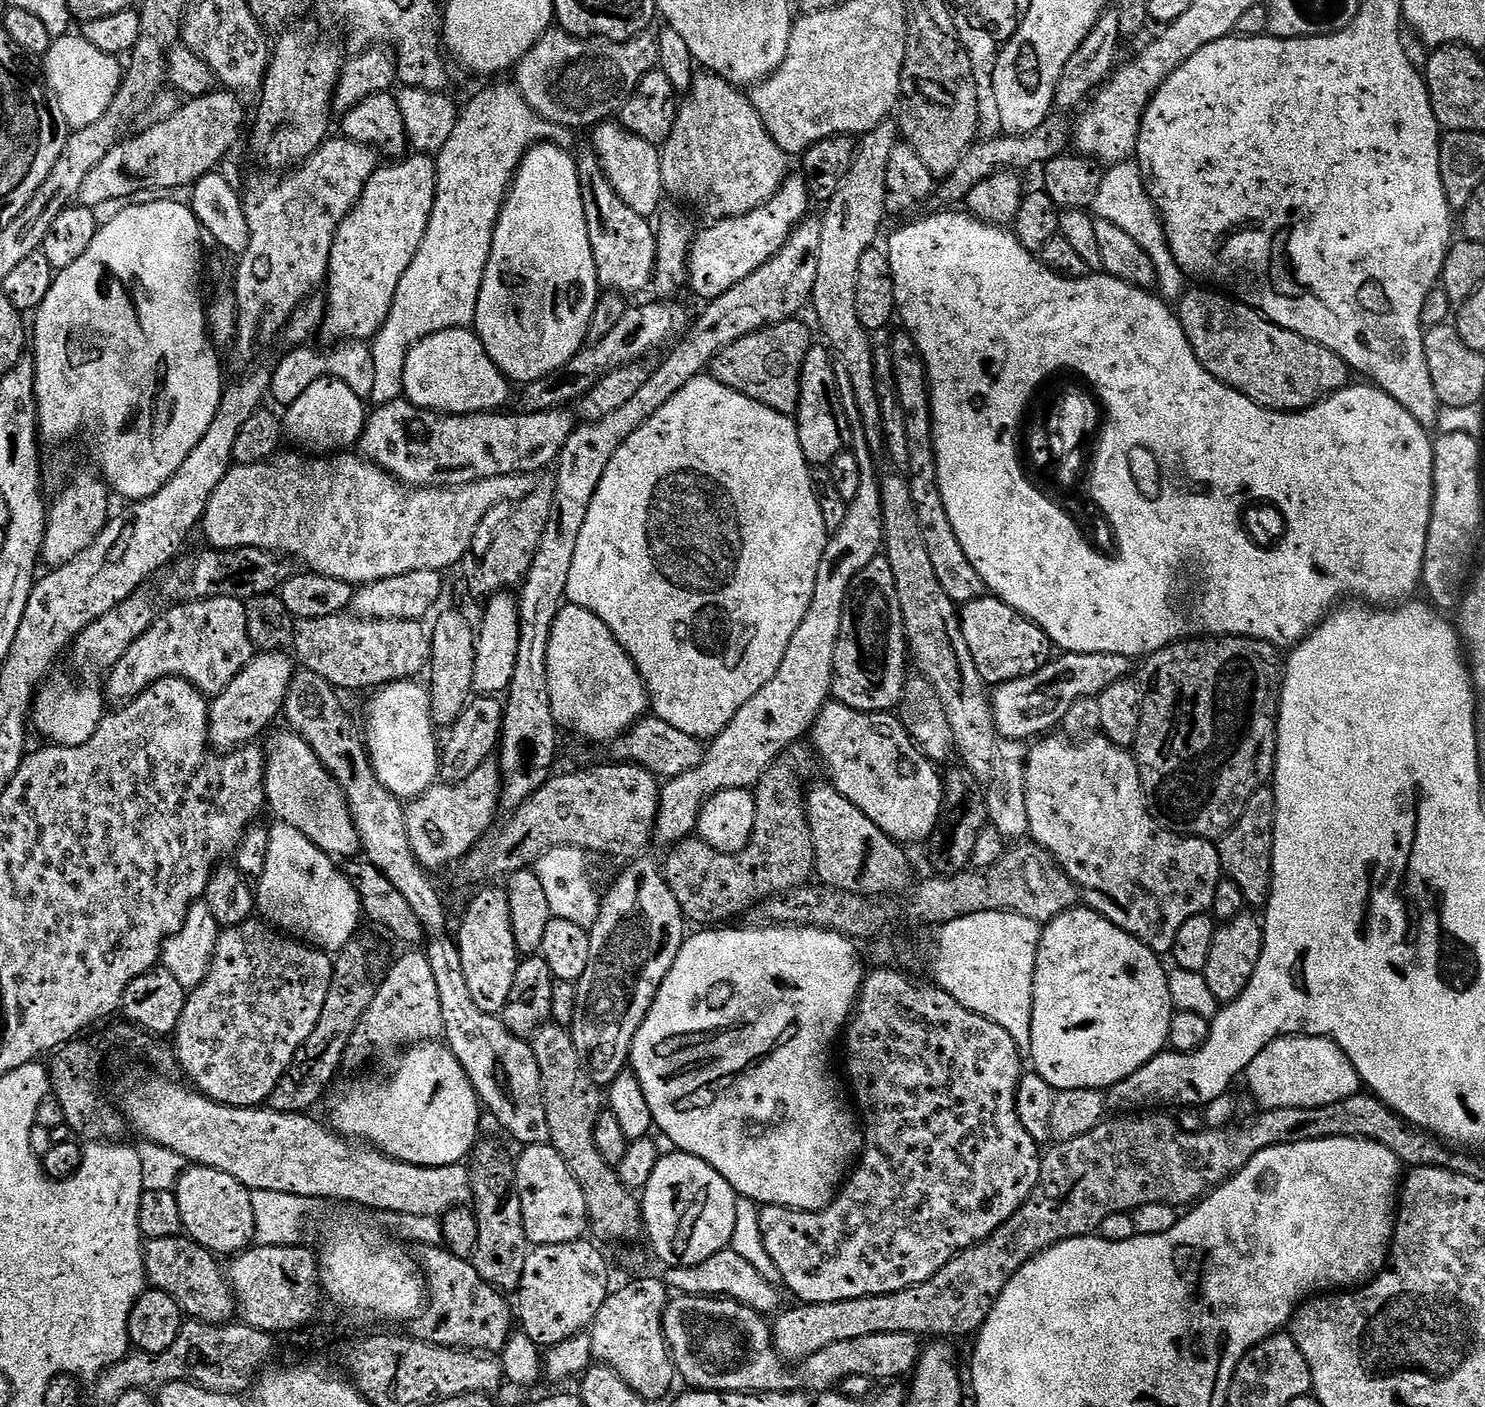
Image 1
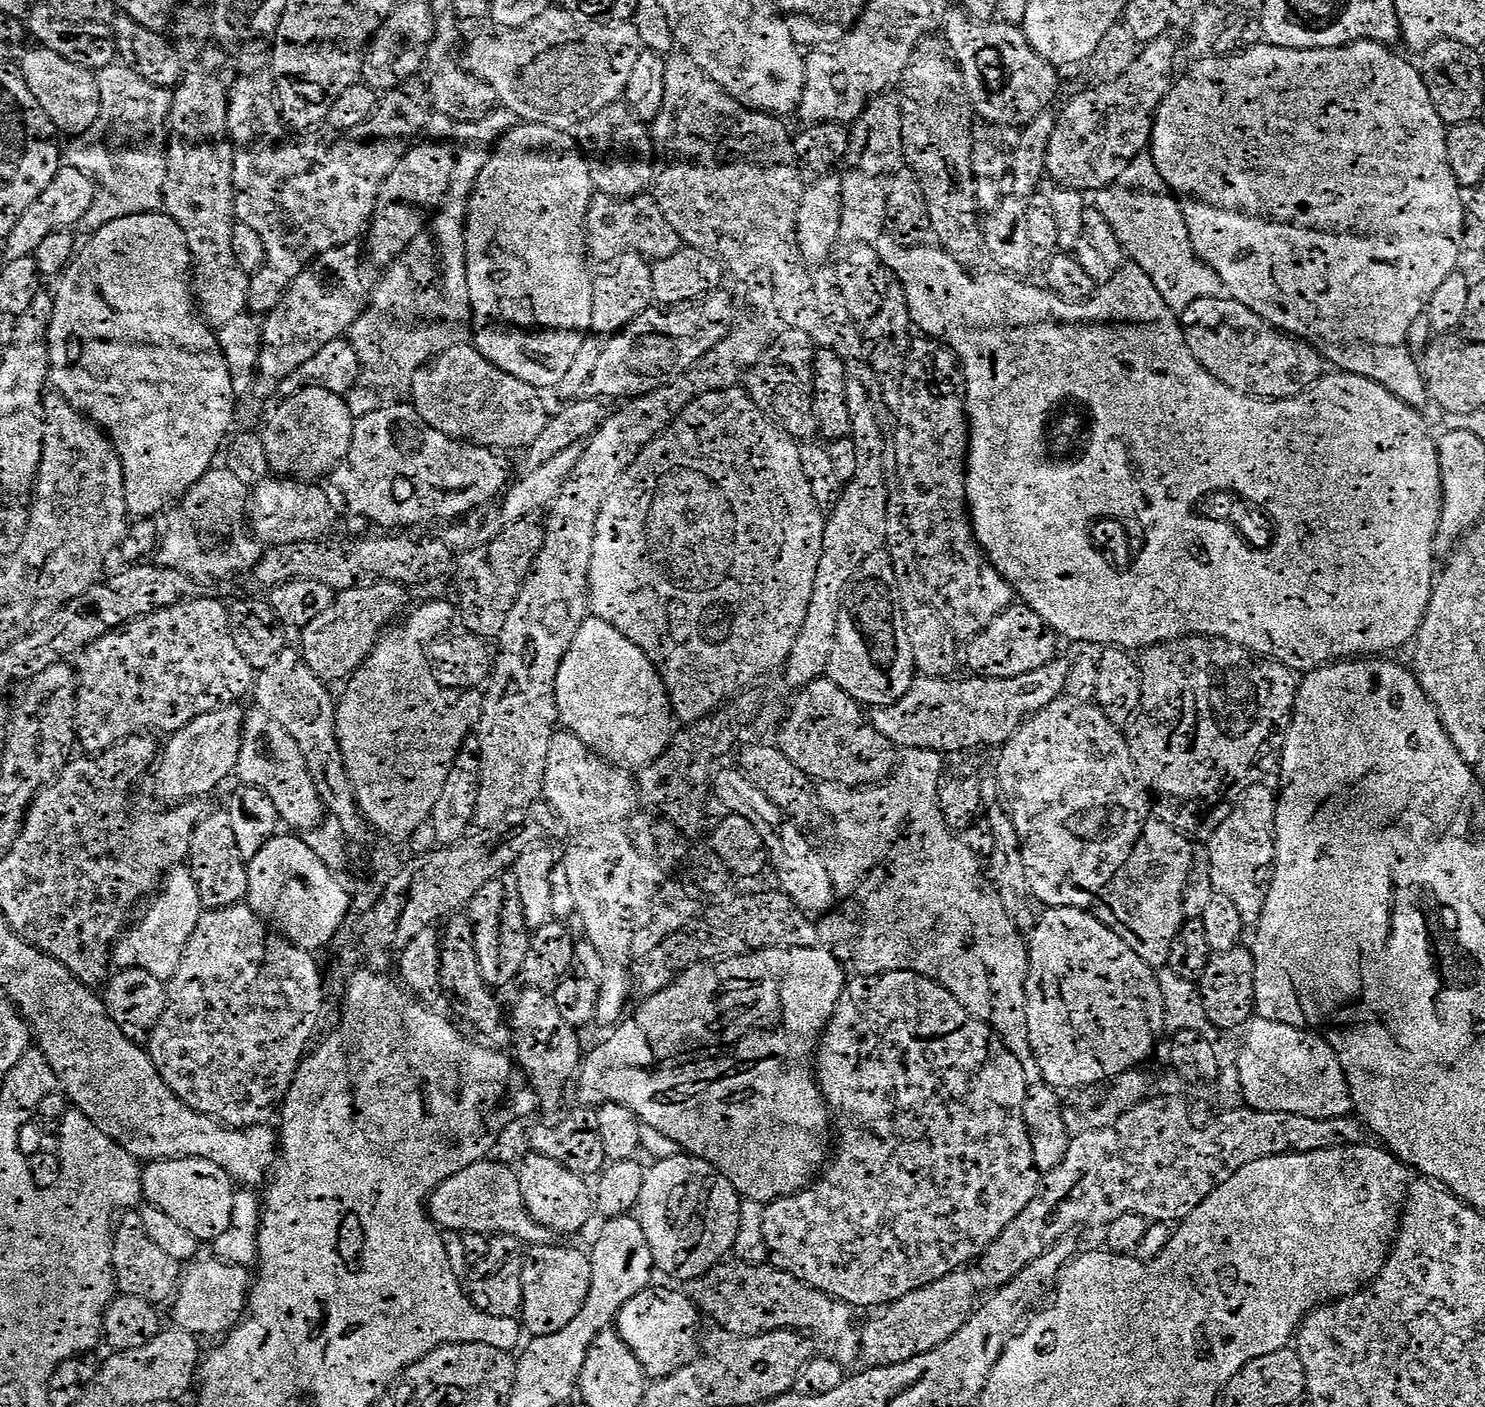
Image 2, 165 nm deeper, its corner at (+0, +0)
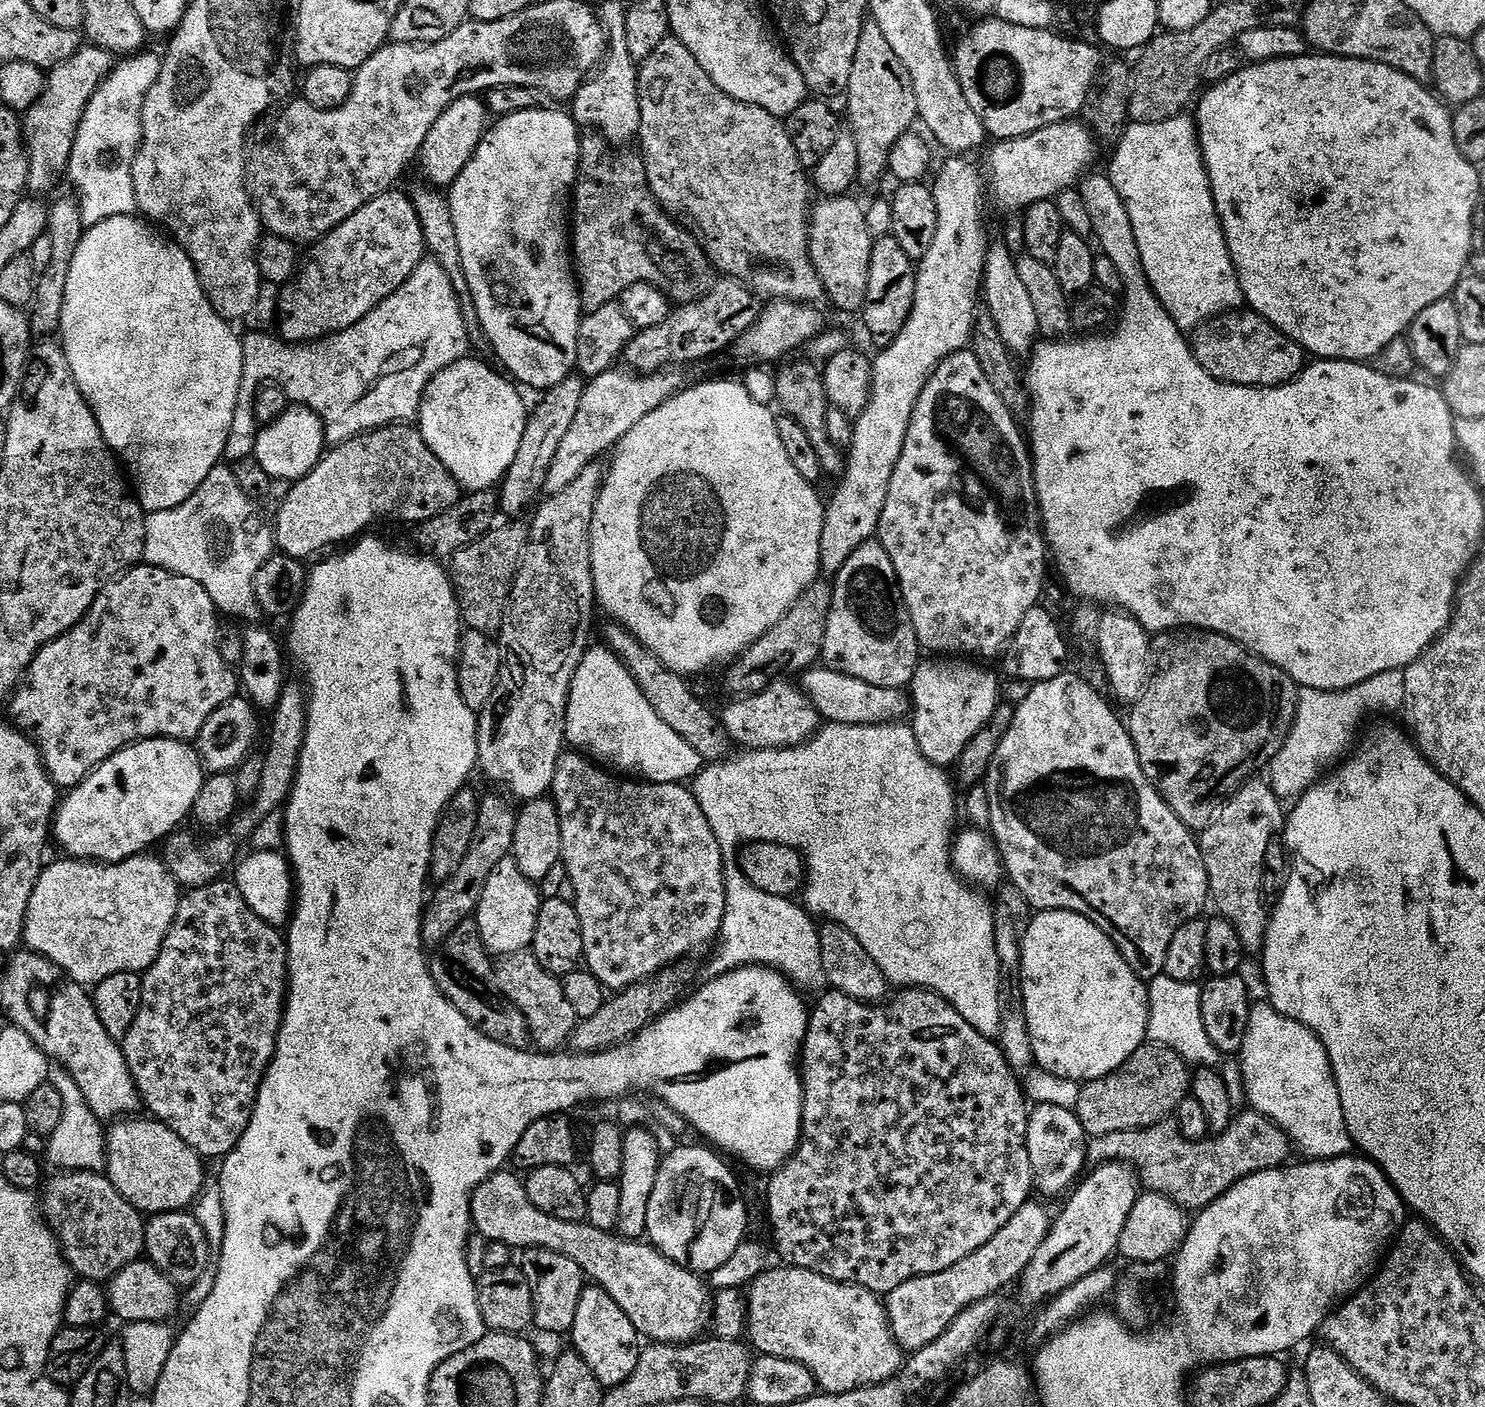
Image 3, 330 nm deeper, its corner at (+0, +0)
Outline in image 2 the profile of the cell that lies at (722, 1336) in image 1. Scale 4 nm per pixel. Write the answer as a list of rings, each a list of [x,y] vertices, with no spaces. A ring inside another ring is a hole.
[[[957,1270],[930,1286],[914,1290],[901,1300],[895,1300],[893,1304],[887,1305],[879,1314],[873,1315],[876,1317],[868,1325],[863,1325],[859,1329],[860,1355],[863,1363],[870,1368],[885,1368],[902,1362],[910,1362],[910,1358],[918,1358],[918,1354],[926,1354],[942,1346],[942,1342],[954,1338],[954,1334],[958,1334],[962,1326],[966,1326],[966,1322],[977,1307],[976,1280],[968,1273],[968,1270]]]

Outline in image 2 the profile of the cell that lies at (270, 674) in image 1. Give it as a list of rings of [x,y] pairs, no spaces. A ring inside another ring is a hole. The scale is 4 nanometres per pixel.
[[[239,703],[227,704],[224,708],[214,710],[210,714],[202,714],[198,718],[194,718],[194,722],[190,722],[182,730],[171,733],[168,745],[163,745],[162,751],[158,756],[158,763],[154,768],[154,776],[156,772],[156,792],[164,800],[172,800],[168,802],[192,802],[196,796],[208,796],[224,779],[230,777],[236,771],[236,763],[238,762],[238,754],[242,746],[242,737],[244,737],[244,717],[245,709],[240,709]]]

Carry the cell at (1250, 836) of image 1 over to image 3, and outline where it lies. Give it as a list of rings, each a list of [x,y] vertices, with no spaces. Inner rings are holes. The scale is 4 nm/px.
[[[1250,780],[1237,788],[1231,809],[1223,810],[1222,816],[1213,822],[1211,831],[1223,832],[1214,849],[1204,855],[1208,875],[1208,890],[1213,897],[1220,896],[1219,915],[1236,928],[1243,951],[1259,953],[1264,946],[1266,925],[1270,919],[1269,905],[1264,905],[1264,881],[1266,873],[1256,860],[1266,842],[1274,842],[1270,832],[1274,828],[1283,833],[1286,823],[1286,808],[1276,795],[1271,783]],[[1260,850],[1260,852],[1258,852]],[[1258,870],[1258,872],[1256,872]]]

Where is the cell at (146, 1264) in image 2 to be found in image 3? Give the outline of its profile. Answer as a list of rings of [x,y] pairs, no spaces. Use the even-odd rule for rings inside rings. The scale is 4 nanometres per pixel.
[[[65,1171],[64,1176],[56,1176],[49,1179],[48,1193],[42,1196],[42,1212],[51,1229],[56,1233],[57,1240],[64,1257],[73,1273],[84,1282],[108,1282],[119,1274],[128,1264],[141,1259],[145,1255],[144,1250],[144,1226],[145,1217],[137,1208],[124,1197],[107,1175],[100,1172],[74,1172]]]

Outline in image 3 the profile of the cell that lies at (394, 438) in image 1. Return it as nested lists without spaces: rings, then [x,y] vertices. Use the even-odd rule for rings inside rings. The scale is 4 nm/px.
[[[389,426],[371,431],[367,435],[360,435],[354,440],[350,440],[345,444],[333,447],[328,455],[317,462],[312,472],[306,474],[301,480],[295,481],[291,485],[289,494],[279,501],[280,509],[274,512],[275,525],[275,547],[279,549],[285,556],[290,556],[296,561],[307,562],[311,556],[316,556],[319,552],[324,552],[327,548],[332,548],[335,544],[347,545],[349,542],[355,541],[371,524],[376,524],[379,520],[397,520],[400,524],[420,524],[423,525],[429,520],[433,520],[436,516],[440,516],[443,512],[451,510],[455,504],[459,504],[462,499],[462,489],[460,483],[450,474],[450,470],[446,470],[446,466],[442,466],[442,462],[432,453],[426,446],[426,442],[420,437],[419,431],[412,426]]]

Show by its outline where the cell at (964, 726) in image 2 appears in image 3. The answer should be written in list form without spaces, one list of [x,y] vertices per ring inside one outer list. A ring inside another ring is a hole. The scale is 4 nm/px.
[[[812,666],[803,674],[805,674],[804,684],[802,683],[803,691],[825,721],[834,724],[874,726],[895,724],[909,715],[910,696],[907,691],[870,686],[870,682],[862,682],[831,666]]]

